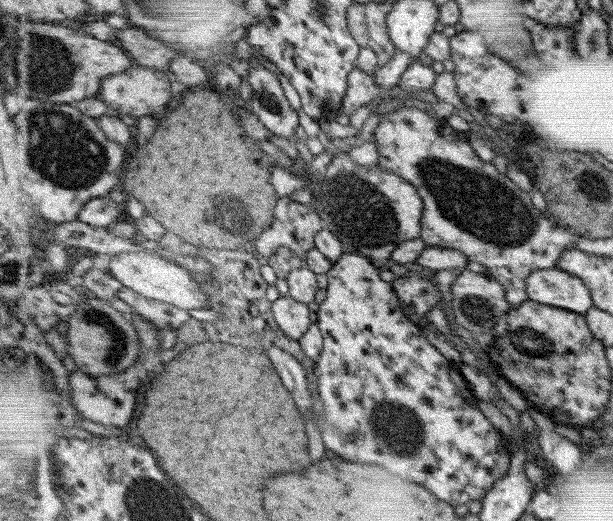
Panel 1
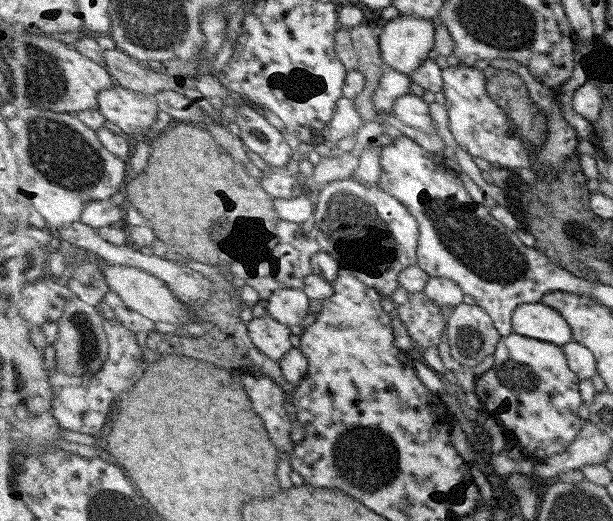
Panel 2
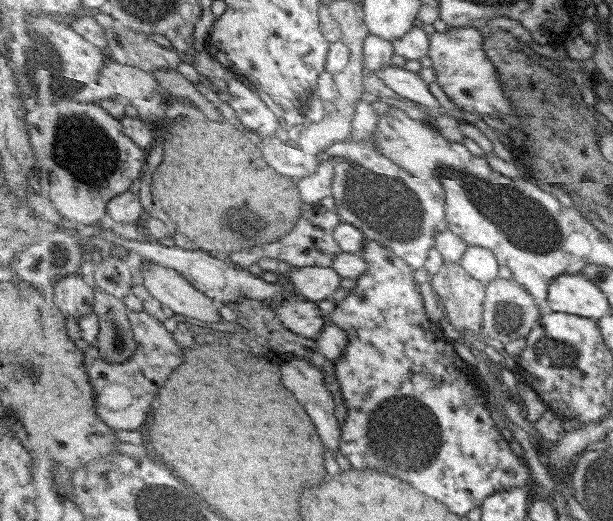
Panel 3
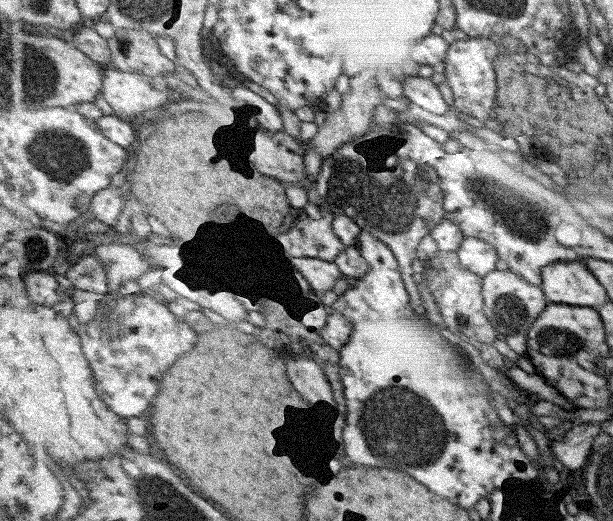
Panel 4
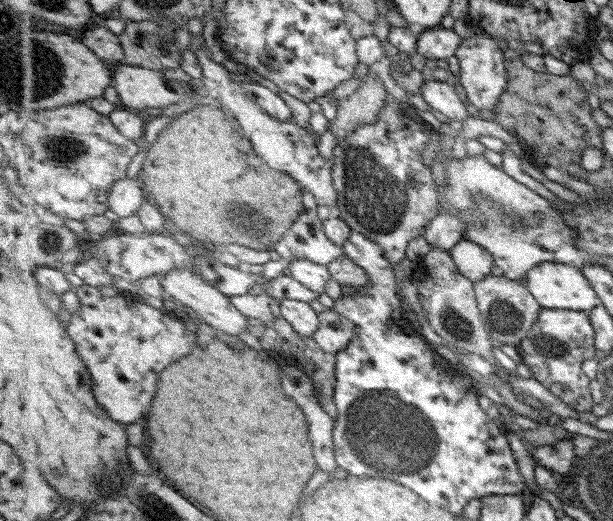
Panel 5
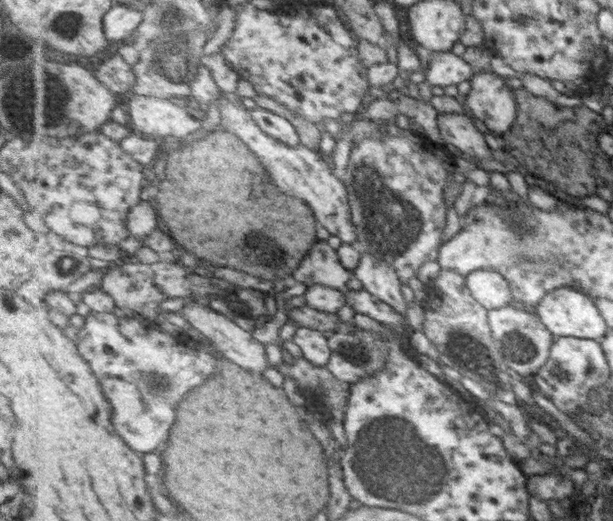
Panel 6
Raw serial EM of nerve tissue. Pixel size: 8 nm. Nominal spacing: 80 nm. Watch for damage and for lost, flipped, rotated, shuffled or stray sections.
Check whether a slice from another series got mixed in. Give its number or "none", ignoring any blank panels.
none

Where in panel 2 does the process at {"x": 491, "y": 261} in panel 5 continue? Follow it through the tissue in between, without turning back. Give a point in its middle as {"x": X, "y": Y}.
{"x": 444, "y": 291}

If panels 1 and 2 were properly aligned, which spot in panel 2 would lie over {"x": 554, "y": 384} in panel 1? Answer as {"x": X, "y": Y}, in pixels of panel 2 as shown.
{"x": 526, "y": 419}

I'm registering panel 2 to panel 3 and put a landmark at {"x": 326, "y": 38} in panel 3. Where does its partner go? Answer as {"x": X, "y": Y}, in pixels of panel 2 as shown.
{"x": 343, "y": 63}

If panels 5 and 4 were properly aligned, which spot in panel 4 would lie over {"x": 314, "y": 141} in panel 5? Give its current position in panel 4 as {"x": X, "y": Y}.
{"x": 304, "y": 146}

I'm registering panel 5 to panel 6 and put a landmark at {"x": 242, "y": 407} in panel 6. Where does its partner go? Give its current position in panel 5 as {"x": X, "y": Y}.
{"x": 232, "y": 380}

